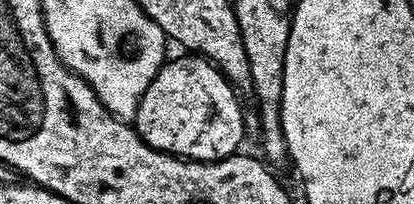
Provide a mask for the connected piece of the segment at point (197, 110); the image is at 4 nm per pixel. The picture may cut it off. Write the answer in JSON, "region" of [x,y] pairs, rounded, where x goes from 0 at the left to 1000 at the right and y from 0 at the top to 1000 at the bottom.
{"region":[[[471,265],[444,279],[444,294],[406,289],[350,441],[326,549],[326,642],[382,745],[454,784],[517,794],[570,760],[587,686],[580,475],[507,294]]]}

